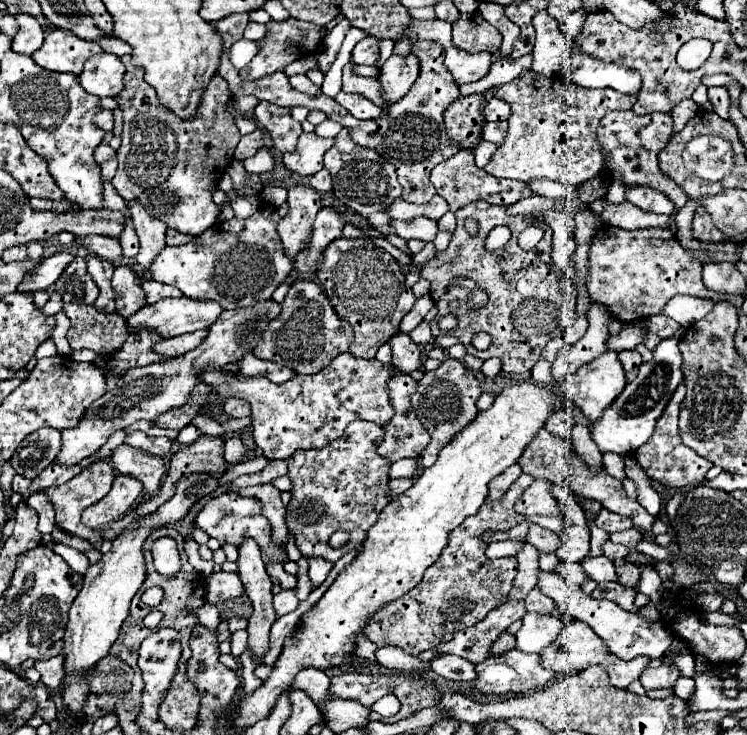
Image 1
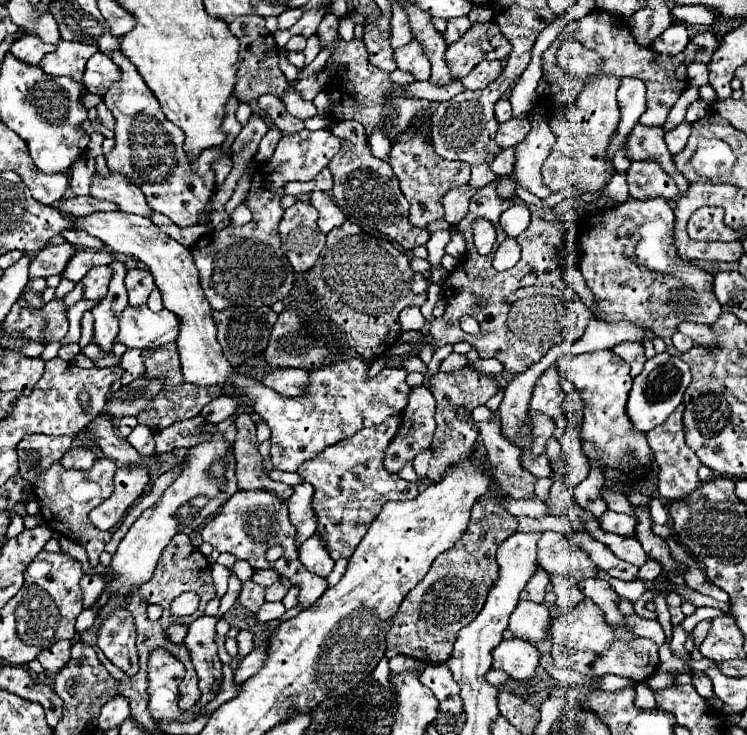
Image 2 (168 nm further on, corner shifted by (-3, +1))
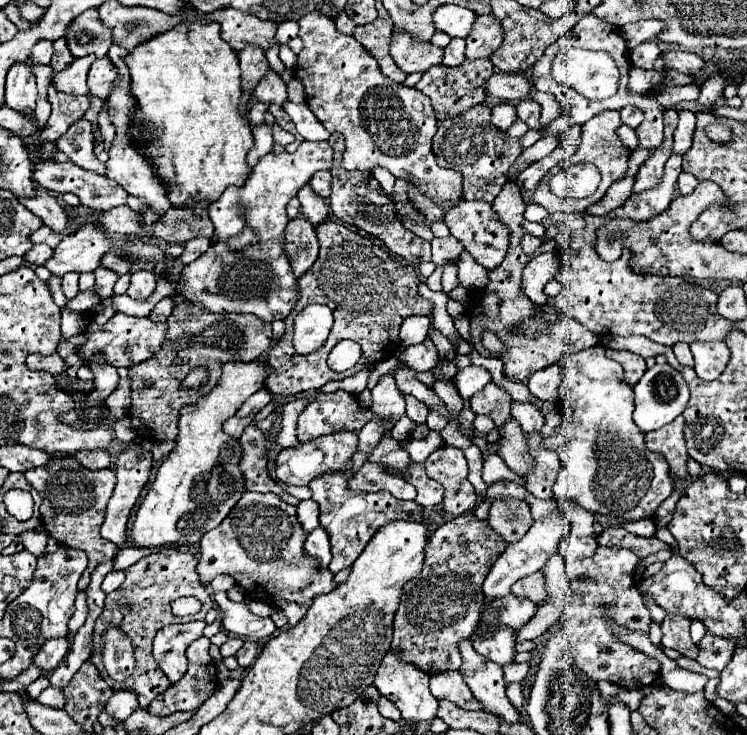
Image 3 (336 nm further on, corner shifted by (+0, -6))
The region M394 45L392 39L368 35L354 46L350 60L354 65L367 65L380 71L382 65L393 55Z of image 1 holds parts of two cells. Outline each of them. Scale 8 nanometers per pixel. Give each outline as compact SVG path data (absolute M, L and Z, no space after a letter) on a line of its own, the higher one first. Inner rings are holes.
M368 35L354 46L351 52L351 61L354 65L367 65L374 67L379 57L379 44L377 37Z
M377 37L377 42L379 44L379 57L373 68L380 71L382 65L393 55L395 41L389 38Z

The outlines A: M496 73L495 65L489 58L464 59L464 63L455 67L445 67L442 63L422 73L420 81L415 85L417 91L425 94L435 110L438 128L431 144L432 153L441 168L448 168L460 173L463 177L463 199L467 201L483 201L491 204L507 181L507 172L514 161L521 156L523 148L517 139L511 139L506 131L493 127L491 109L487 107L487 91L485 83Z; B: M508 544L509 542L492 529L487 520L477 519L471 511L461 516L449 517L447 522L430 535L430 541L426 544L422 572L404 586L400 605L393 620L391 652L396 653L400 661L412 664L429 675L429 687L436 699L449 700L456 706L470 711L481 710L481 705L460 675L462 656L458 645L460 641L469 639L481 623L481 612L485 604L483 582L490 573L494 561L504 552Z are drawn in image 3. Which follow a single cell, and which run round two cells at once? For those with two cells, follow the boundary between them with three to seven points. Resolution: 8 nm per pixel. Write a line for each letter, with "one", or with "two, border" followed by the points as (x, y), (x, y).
A: two, border (485, 103), (478, 103), (459, 114), (448, 116), (439, 121)
B: two, border (458, 671), (439, 671), (429, 675)

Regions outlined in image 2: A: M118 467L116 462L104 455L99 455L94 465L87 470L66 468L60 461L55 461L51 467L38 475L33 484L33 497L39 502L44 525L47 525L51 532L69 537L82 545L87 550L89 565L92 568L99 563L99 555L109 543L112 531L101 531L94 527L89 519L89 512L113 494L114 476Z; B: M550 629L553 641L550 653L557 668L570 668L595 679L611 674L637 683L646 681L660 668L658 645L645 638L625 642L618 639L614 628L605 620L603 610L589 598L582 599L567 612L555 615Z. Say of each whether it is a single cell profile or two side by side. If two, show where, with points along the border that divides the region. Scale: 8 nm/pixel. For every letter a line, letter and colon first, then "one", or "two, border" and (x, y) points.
A: one
B: one

